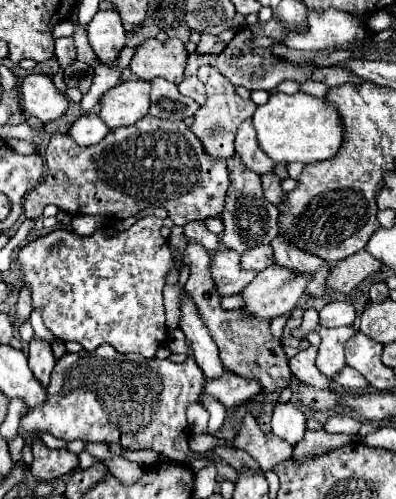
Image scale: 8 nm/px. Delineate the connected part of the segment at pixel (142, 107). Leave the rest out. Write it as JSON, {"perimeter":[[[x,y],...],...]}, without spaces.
{"perimeter":[[[124,81],[102,95],[100,119],[110,127],[128,127],[148,115],[150,109],[150,83],[148,81]]]}

